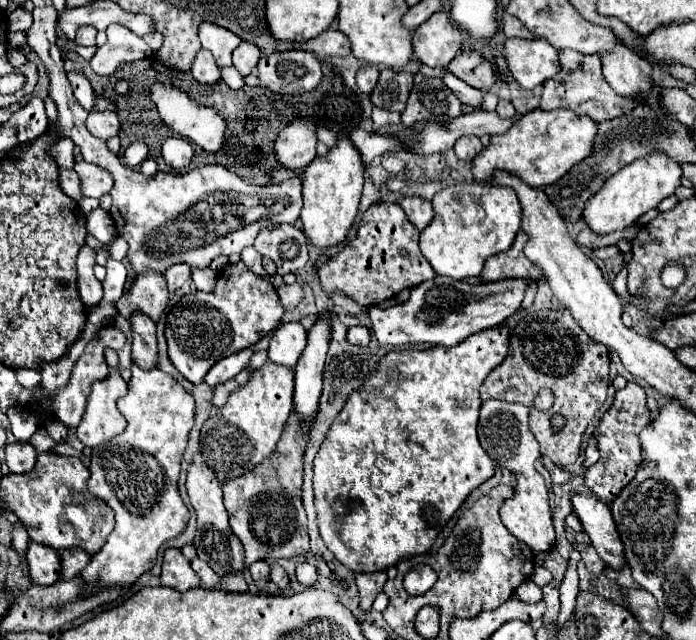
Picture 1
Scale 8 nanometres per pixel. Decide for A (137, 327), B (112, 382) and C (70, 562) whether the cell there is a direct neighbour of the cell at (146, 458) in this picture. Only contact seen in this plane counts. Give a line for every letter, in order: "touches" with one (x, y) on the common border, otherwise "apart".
A: touches (145, 369)
B: touches (122, 414)
C: touches (86, 565)

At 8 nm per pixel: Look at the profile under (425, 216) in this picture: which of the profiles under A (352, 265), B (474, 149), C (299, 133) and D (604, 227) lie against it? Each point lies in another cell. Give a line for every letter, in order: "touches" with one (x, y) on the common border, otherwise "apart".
A: touches (408, 217)
B: apart
C: apart
D: apart

